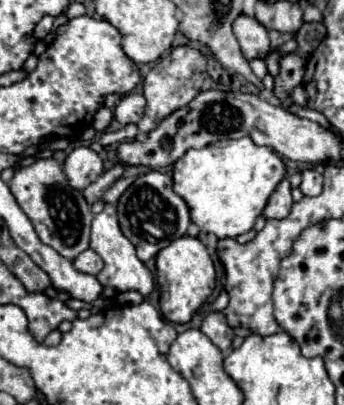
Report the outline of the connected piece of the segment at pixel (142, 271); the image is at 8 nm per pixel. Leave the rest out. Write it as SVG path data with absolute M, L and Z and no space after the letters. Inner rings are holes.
M106 203L104 211L94 215L92 221L92 233L90 233L90 249L94 249L102 261L104 261L104 269L96 275L98 281L106 287L106 289L114 289L118 293L122 291L138 291L144 297L148 293L152 293L154 289L154 277L152 273L146 269L146 265L136 257L134 245L122 235L120 225L118 225L118 217L116 217L116 205L114 203Z

